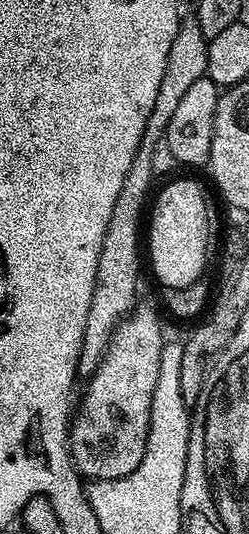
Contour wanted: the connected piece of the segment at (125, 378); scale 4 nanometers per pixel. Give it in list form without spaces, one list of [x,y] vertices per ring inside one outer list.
[[[138,305],[119,325],[111,336],[105,355],[94,374],[88,375],[85,395],[80,395],[79,405],[71,418],[69,428],[69,453],[74,467],[82,479],[102,482],[119,480],[119,476],[131,476],[145,455],[149,421],[151,420],[151,396],[155,392],[155,380],[159,380],[159,360],[167,335],[161,331],[161,322],[149,306]]]

